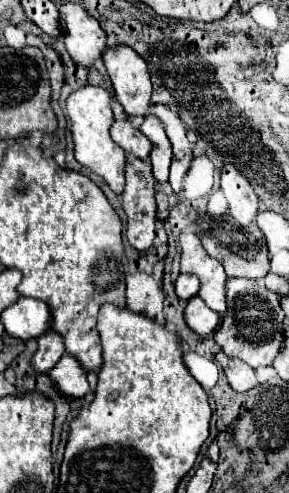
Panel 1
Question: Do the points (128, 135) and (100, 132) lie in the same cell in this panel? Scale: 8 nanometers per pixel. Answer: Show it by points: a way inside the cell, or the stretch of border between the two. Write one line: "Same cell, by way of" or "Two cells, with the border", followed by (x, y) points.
Two cells, with the border (115, 121), (113, 121), (110, 130), (112, 140), (120, 146), (128, 158)

